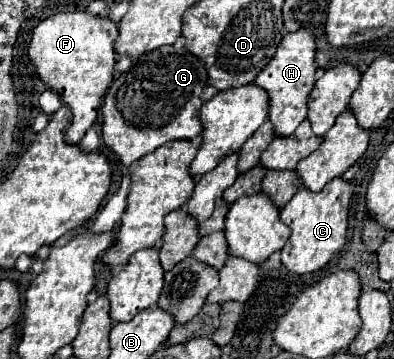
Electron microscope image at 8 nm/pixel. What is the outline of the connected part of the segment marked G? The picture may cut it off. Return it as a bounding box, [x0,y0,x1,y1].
[103,46,207,164]

